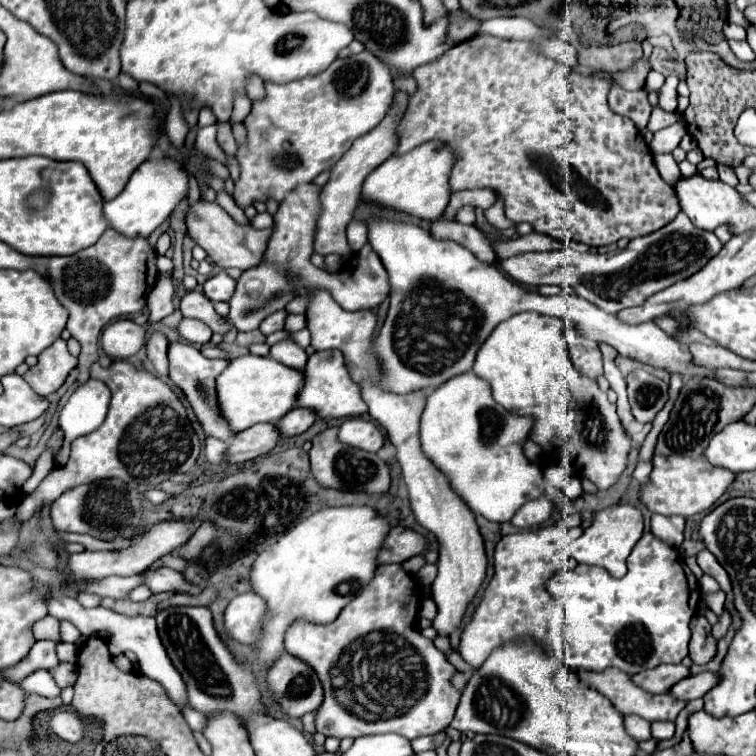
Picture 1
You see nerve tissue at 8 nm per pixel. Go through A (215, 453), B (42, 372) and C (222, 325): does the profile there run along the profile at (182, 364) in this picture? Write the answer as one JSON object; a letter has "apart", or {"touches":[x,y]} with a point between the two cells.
{"A":{"touches":[217,439]},"B":"apart","C":"apart"}

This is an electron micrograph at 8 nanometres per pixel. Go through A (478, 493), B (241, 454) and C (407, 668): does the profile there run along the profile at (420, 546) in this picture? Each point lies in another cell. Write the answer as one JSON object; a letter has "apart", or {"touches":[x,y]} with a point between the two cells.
{"A":"apart","B":"apart","C":{"touches":[390,563]}}

